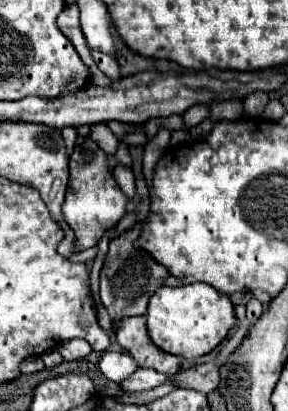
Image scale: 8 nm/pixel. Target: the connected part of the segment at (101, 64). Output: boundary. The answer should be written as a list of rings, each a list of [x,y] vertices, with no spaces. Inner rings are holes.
[[[98,52],[98,56],[94,56],[94,58],[96,58],[96,66],[98,66],[108,78],[112,78],[112,80],[120,80],[120,78],[122,78],[122,76],[120,76],[120,70],[118,70],[116,58],[104,58],[102,52]]]

